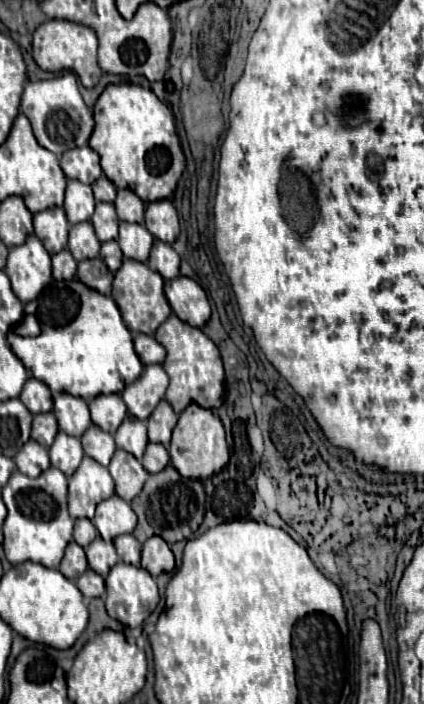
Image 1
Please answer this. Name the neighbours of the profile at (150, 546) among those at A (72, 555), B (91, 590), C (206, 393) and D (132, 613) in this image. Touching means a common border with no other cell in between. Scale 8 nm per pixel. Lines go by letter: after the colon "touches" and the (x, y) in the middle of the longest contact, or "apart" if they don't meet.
A: apart
B: apart
C: apart
D: touches (147, 571)

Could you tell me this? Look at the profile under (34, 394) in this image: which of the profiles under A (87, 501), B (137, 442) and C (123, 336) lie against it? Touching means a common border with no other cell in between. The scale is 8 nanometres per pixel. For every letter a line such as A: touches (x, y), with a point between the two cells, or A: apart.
A: apart
B: apart
C: touches (42, 382)

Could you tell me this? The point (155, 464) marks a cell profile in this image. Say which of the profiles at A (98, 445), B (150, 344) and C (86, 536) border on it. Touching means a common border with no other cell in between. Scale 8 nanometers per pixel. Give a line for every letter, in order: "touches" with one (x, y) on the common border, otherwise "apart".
A: apart
B: apart
C: apart

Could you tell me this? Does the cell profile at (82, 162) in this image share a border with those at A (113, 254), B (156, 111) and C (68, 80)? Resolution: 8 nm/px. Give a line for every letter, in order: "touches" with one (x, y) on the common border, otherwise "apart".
A: apart
B: touches (98, 156)
C: touches (73, 148)

